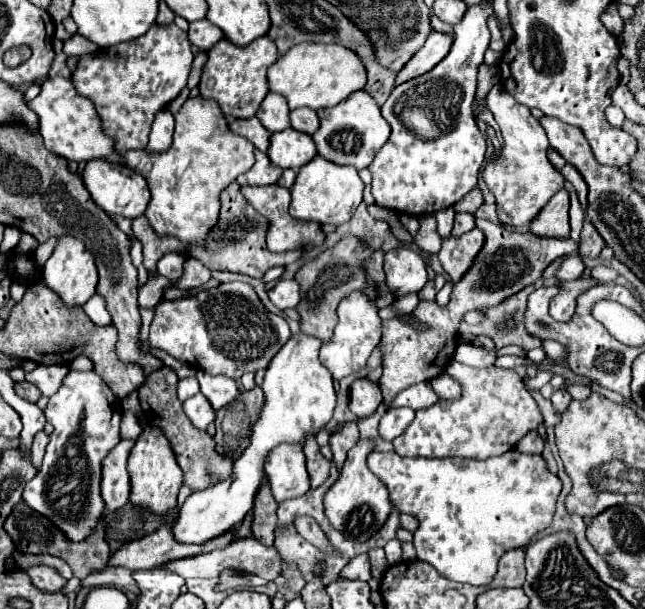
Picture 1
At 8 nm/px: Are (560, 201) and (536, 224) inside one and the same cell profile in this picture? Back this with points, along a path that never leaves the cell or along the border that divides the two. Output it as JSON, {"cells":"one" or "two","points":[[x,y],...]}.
{"cells":"one","points":[[551,218]]}

